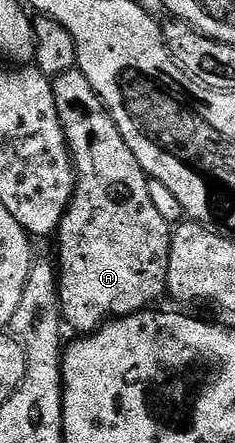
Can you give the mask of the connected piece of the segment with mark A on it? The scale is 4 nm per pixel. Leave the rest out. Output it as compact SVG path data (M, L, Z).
M79 69L68 70L62 74L56 75L52 79L53 95L55 96L55 108L59 112L59 120L61 127L65 133L65 139L69 145L69 155L73 158L73 169L77 171L77 186L73 189L73 199L69 202L69 206L65 209L65 215L61 221L61 225L57 227L55 241L57 241L57 258L61 261L61 270L59 266L59 281L56 283L56 293L61 296L61 317L64 325L69 326L73 330L78 330L78 335L84 336L98 330L100 326L115 318L125 318L128 314L139 314L143 310L150 309L161 297L166 297L167 287L169 285L169 245L173 239L171 233L171 224L167 220L163 220L163 216L159 216L159 211L155 208L155 203L151 200L151 192L149 191L149 175L145 173L145 169L139 164L139 160L135 160L135 152L131 152L131 148L127 148L127 140L123 140L123 136L119 132L119 128L115 124L115 120L109 114L109 110L103 104L103 100L95 92L95 88L91 88L91 80L87 80L87 76L83 76L83 72Z

